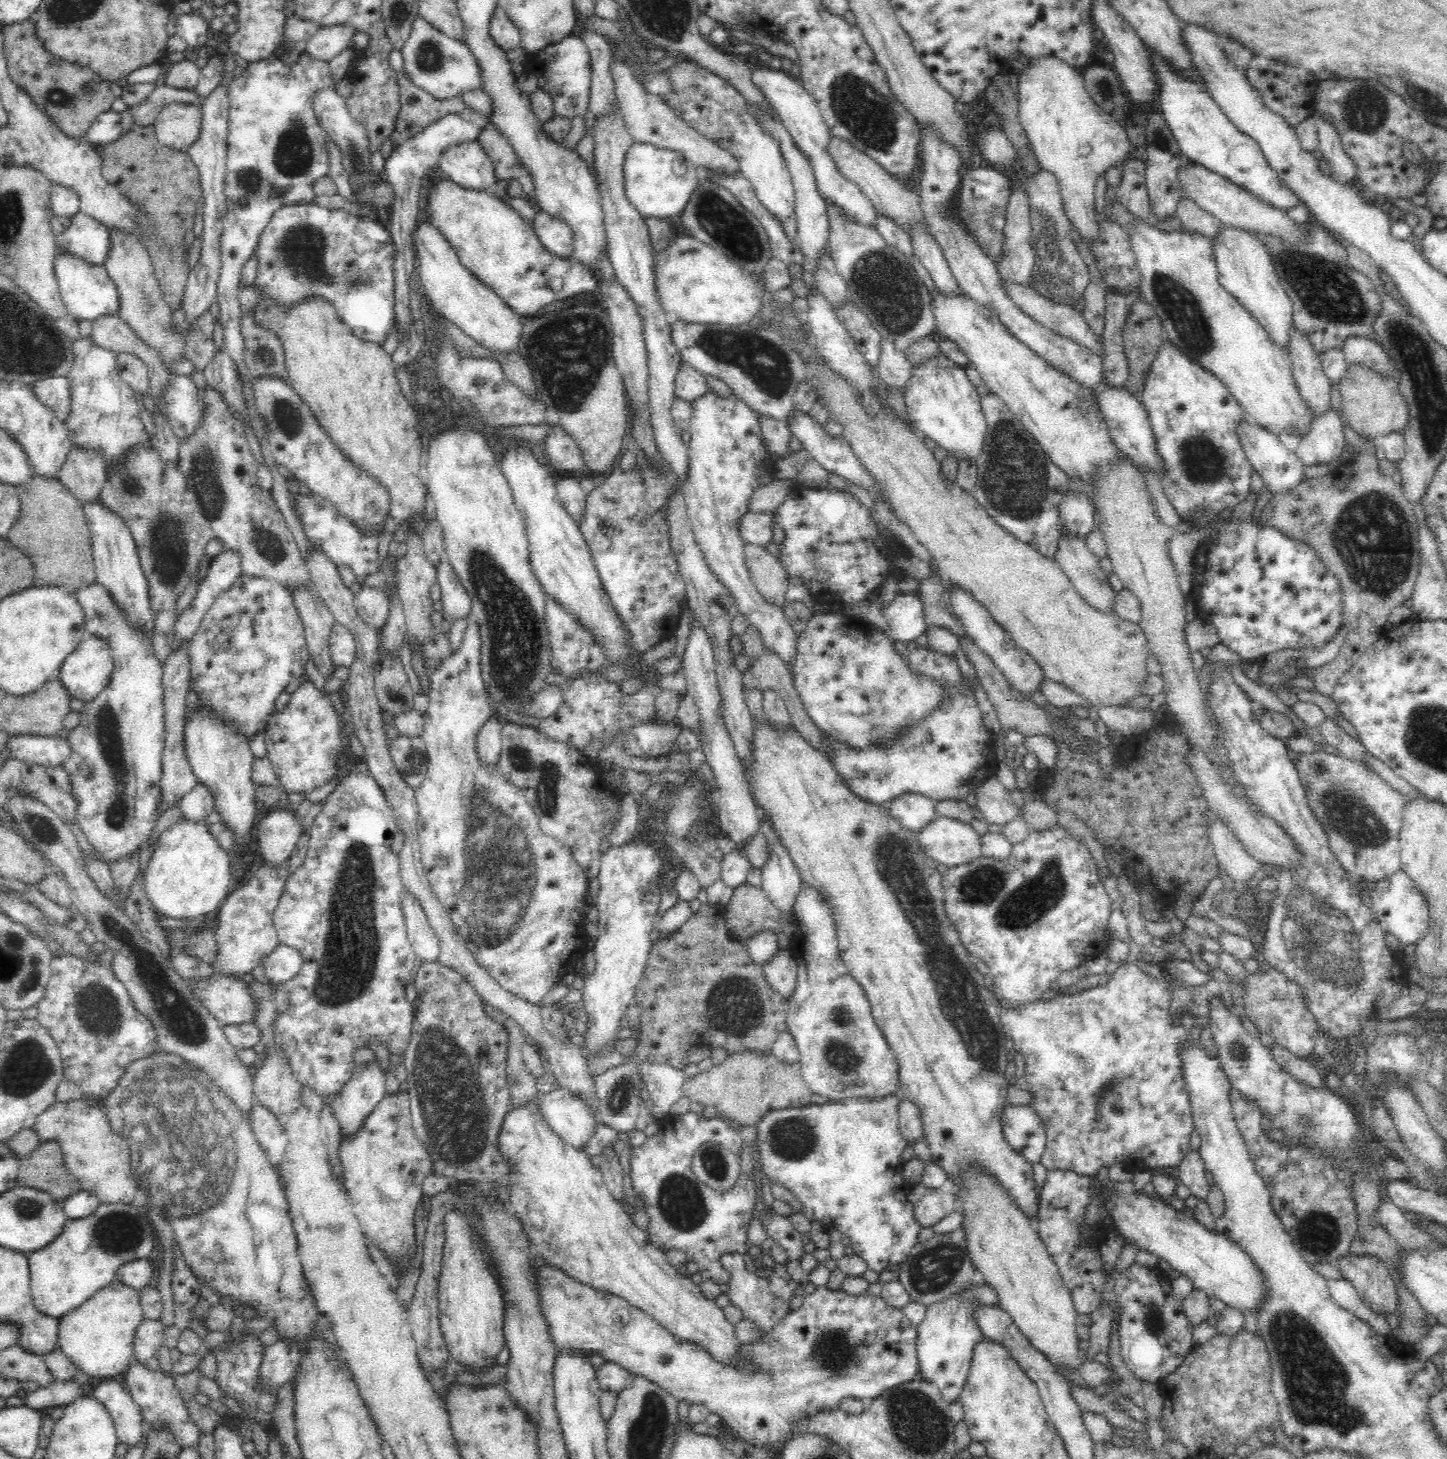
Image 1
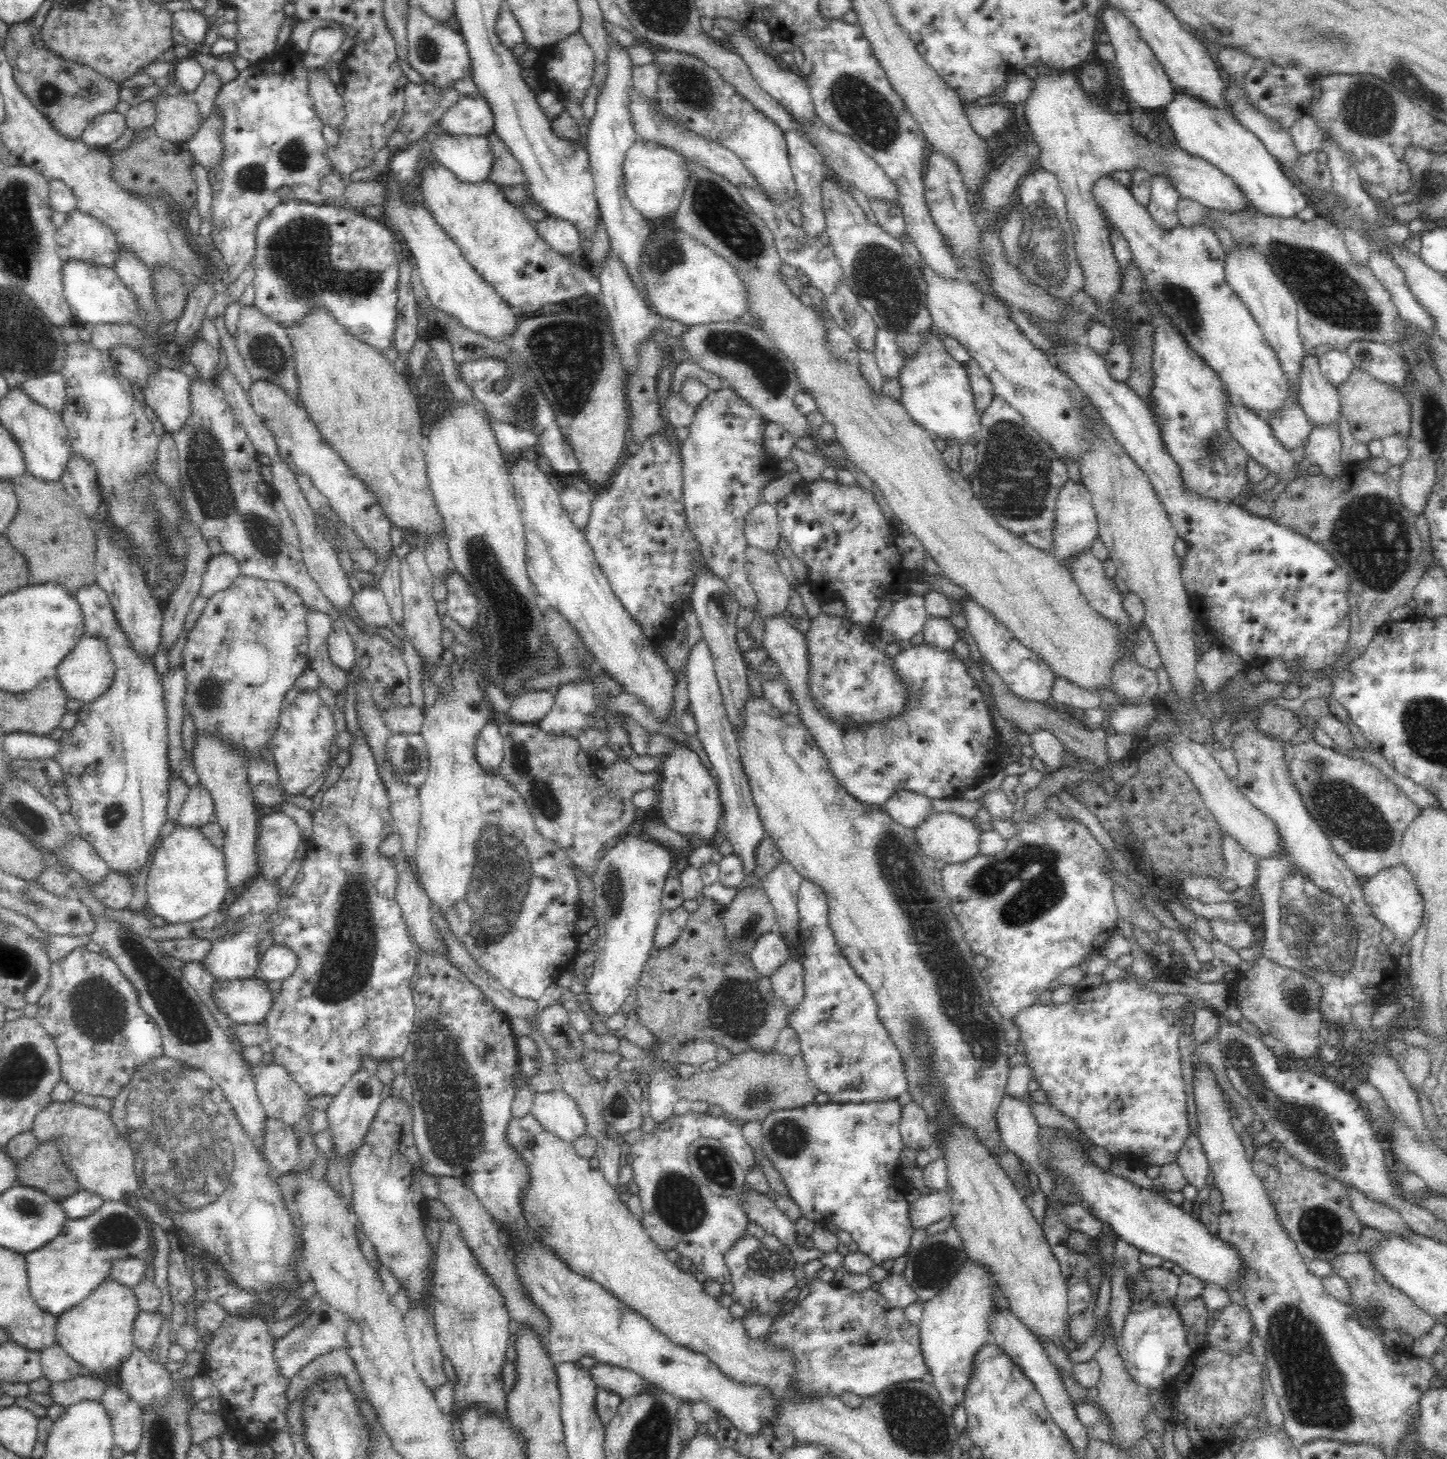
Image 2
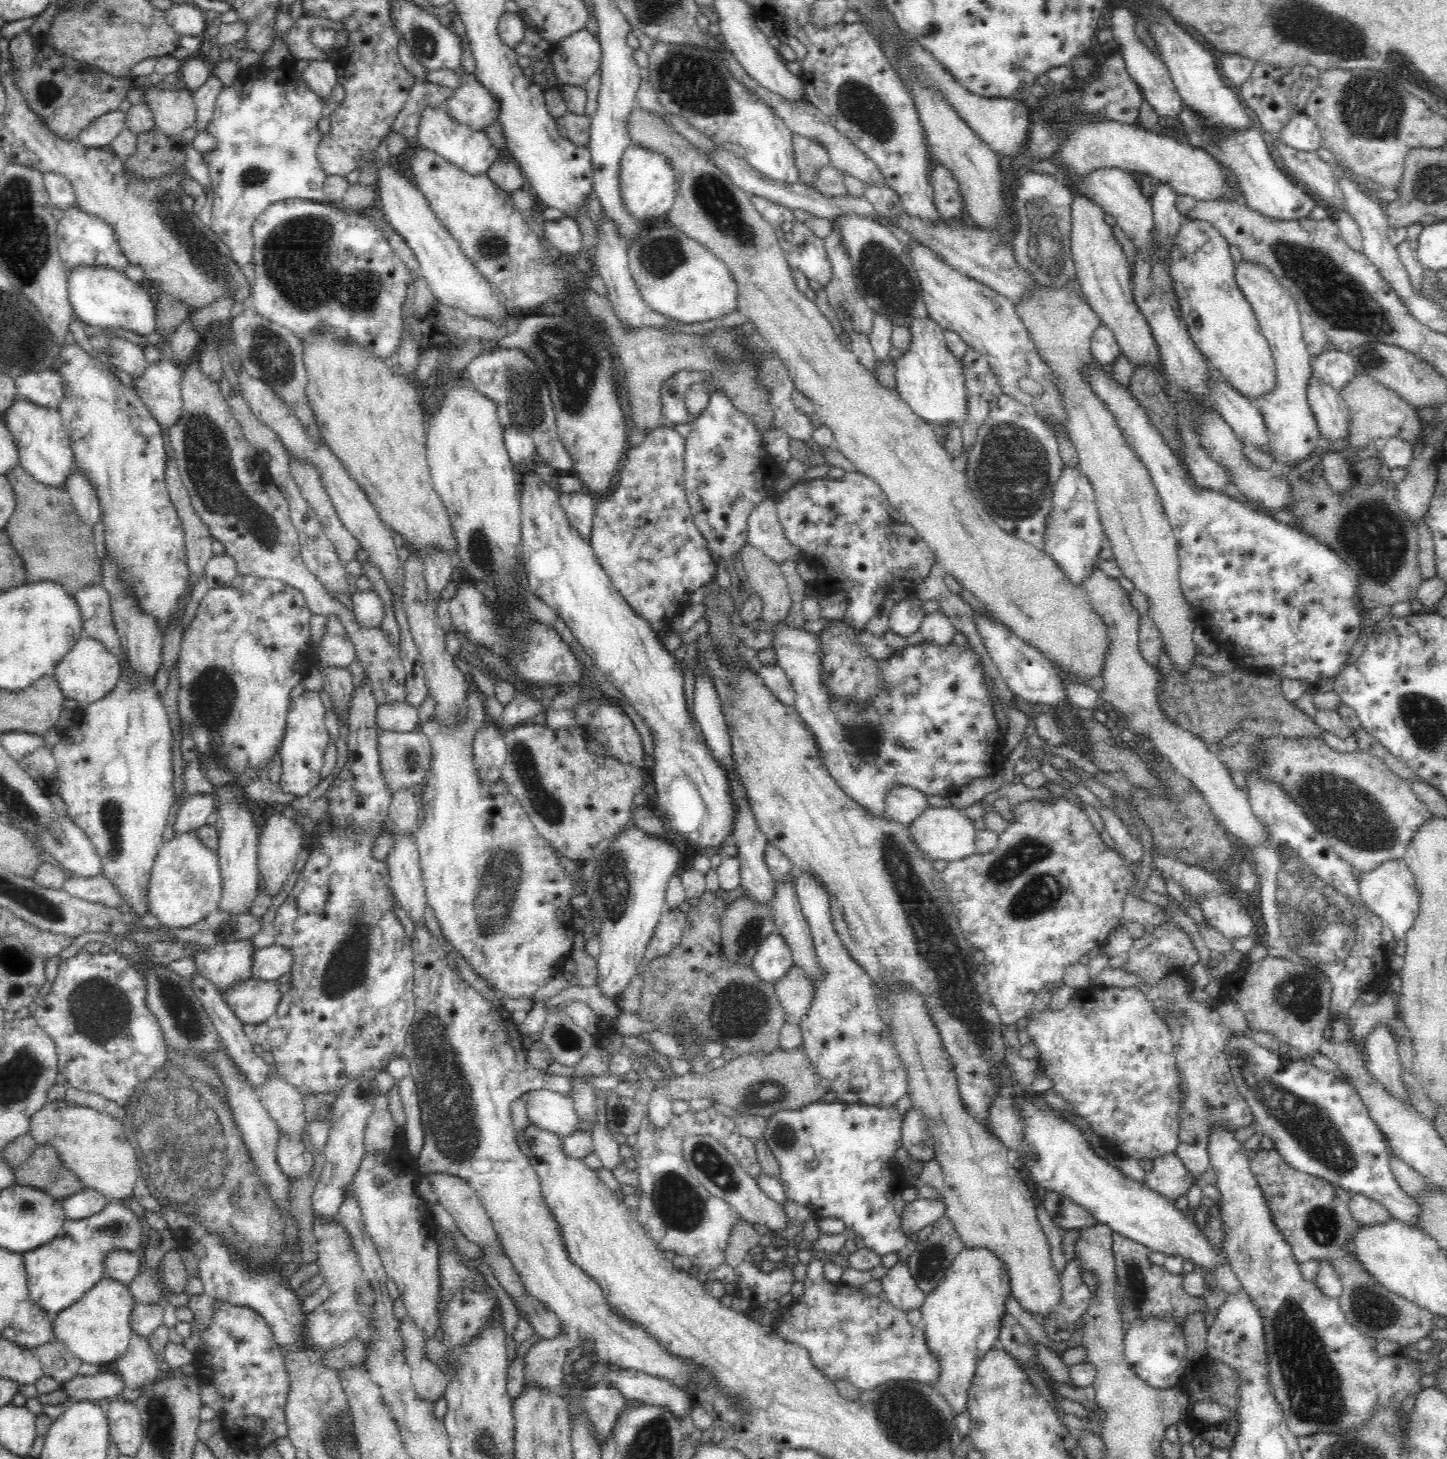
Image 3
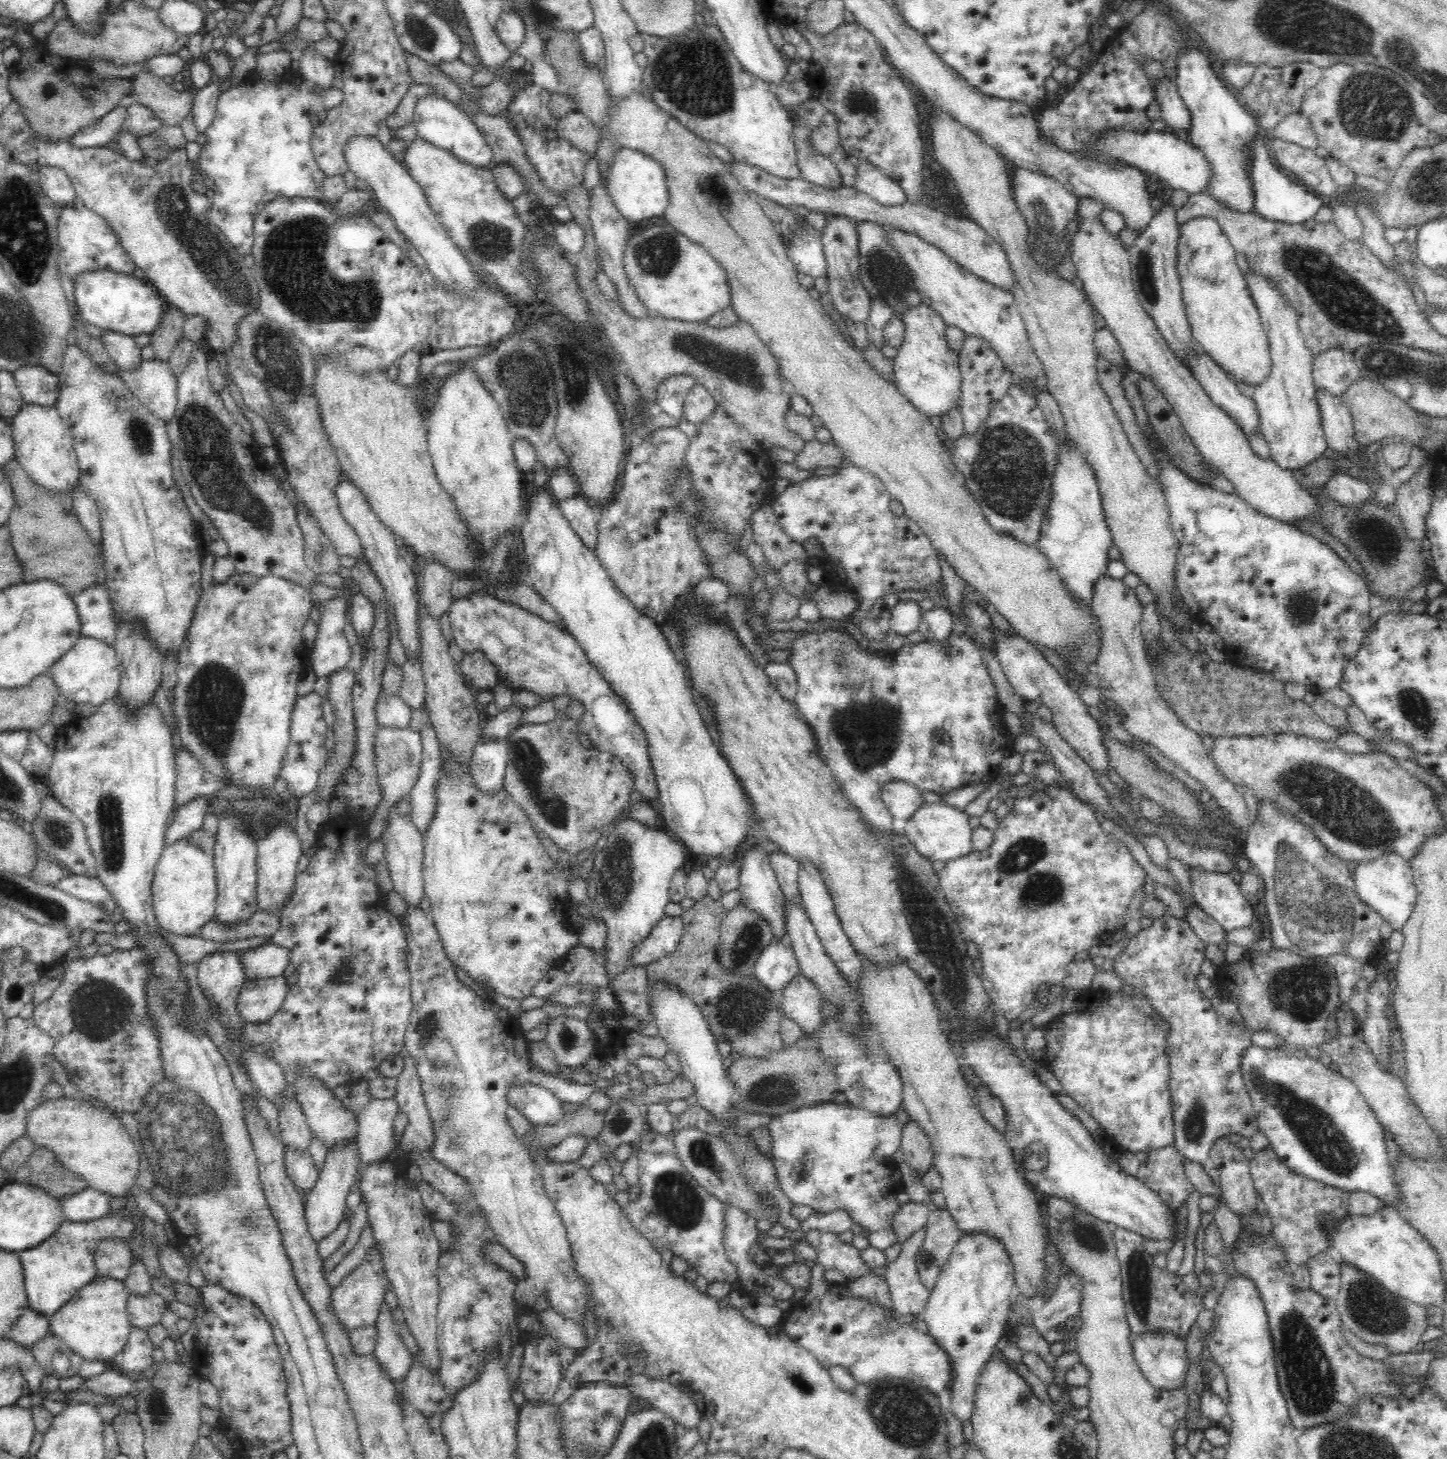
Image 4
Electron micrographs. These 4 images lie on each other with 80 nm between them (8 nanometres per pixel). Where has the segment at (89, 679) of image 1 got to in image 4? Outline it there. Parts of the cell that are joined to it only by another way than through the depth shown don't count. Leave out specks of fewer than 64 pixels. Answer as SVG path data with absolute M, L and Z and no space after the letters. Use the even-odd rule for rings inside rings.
M81 636L65 655L62 655L49 671L58 685L60 695L67 701L90 704L93 707L106 702L116 694L120 686L121 668L115 651L101 640Z

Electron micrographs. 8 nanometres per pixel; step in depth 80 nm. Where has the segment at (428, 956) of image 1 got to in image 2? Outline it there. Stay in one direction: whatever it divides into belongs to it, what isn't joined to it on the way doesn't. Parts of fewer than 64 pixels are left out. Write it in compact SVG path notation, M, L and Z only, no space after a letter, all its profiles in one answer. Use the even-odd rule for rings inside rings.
M402 852L393 857L398 869L397 903L401 908L407 931L412 942L422 953L428 955L442 955L444 946L436 935L432 921L430 921L430 899L427 891L419 880L409 872L409 864Z

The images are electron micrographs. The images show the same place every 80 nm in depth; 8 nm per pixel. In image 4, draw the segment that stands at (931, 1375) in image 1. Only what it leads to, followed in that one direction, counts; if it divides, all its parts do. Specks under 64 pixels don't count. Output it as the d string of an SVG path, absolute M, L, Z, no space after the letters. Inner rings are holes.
M961 1236L950 1258L928 1296L922 1310L926 1332L935 1344L950 1356L950 1388L952 1414L961 1421L970 1419L976 1377L991 1358L1003 1336L1008 1321L1008 1310L1015 1296L1014 1267L1002 1242L987 1236Z

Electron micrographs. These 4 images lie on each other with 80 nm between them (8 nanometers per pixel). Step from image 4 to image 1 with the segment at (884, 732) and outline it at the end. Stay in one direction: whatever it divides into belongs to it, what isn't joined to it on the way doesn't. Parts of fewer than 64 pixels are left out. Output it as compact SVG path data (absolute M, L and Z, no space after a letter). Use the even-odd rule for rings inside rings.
M707 393L690 404L689 467L681 492L697 545L710 570L734 597L738 612L748 619L749 626L760 631L763 647L778 654L788 664L796 656L797 635L786 620L783 608L765 602L751 581L738 525L738 520L747 513L750 494L772 481L767 475L772 468L766 468L764 464L770 452L761 435L758 415L737 397L729 400ZM918 646L906 659L914 672L931 676L946 692L951 692L947 699L890 748L868 746L866 750L855 750L826 738L834 749L832 765L854 795L873 804L888 805L908 793L926 796L936 803L965 801L978 783L997 773L997 740L984 726L974 693L968 689L955 655L942 655L929 646Z

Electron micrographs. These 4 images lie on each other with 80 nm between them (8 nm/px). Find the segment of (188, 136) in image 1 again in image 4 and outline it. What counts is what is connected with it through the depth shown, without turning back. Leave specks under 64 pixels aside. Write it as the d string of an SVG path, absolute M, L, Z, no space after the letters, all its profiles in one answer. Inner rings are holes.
M138 73L136 76L133 76L131 81L133 88L131 95L134 96L138 103L154 111L154 114L160 119L161 125L180 125L188 116L192 116L193 90L176 91L169 84L164 83L162 77L156 76L154 73Z

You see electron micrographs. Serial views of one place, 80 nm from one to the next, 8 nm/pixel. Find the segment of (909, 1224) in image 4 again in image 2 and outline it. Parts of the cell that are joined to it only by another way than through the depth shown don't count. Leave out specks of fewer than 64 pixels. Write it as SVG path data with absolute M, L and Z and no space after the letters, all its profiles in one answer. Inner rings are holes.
M946 1189L930 1190L926 1194L915 1194L909 1206L914 1229L926 1229L952 1212L952 1199Z

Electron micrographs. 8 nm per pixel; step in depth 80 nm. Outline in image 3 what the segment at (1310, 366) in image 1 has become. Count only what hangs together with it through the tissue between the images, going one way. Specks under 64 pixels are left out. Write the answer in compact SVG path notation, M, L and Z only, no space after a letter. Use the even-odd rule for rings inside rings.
M1312 372L1308 378L1306 395L1310 411L1323 438L1342 440L1349 434L1350 413L1340 392L1330 387L1324 380L1313 376Z

